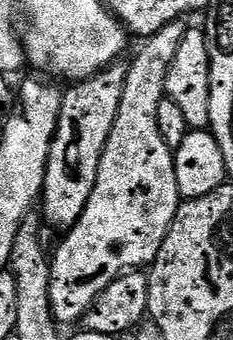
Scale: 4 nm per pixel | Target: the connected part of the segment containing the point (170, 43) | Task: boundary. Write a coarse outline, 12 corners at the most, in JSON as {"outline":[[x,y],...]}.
{"outline":[[188,26],[128,66],[98,184],[51,255],[57,323],[151,267],[182,201],[158,104]]}

